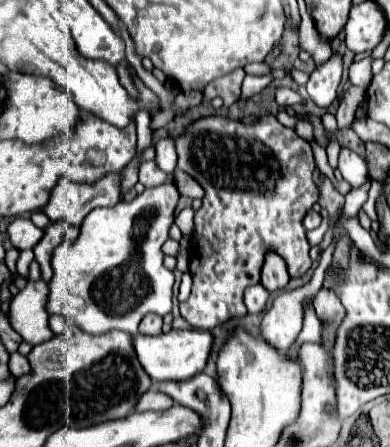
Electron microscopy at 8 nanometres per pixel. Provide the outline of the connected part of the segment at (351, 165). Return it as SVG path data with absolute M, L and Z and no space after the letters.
M341 148L341 152L339 152L339 170L341 170L343 178L353 188L357 188L357 186L361 186L361 184L365 184L369 180L365 160L359 154L355 154L353 150L349 150L349 148Z

